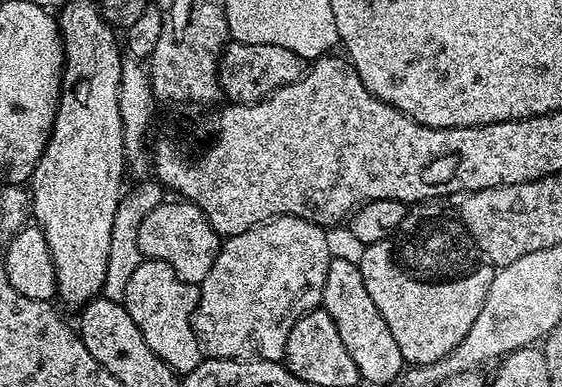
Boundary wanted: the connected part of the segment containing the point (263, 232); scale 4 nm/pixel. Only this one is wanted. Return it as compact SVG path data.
M281 215L278 219L271 219L267 223L258 223L256 227L247 229L238 235L230 235L221 244L221 250L215 257L215 265L211 265L211 273L199 285L201 296L197 302L197 308L193 314L193 331L201 343L201 350L210 359L262 359L276 363L284 360L287 349L287 337L291 337L291 329L299 317L303 317L308 311L316 311L321 307L323 297L323 285L327 281L327 269L331 252L329 252L329 239L326 228L319 227L315 223L309 223L294 215Z

